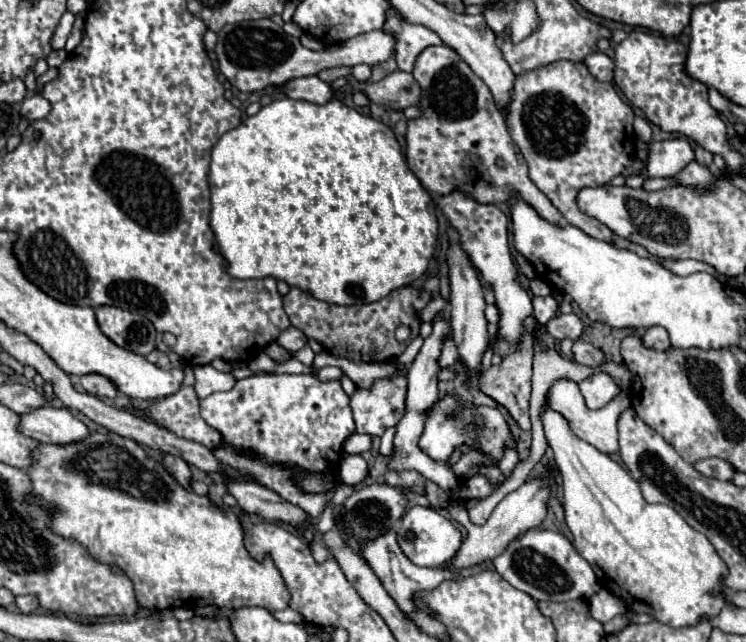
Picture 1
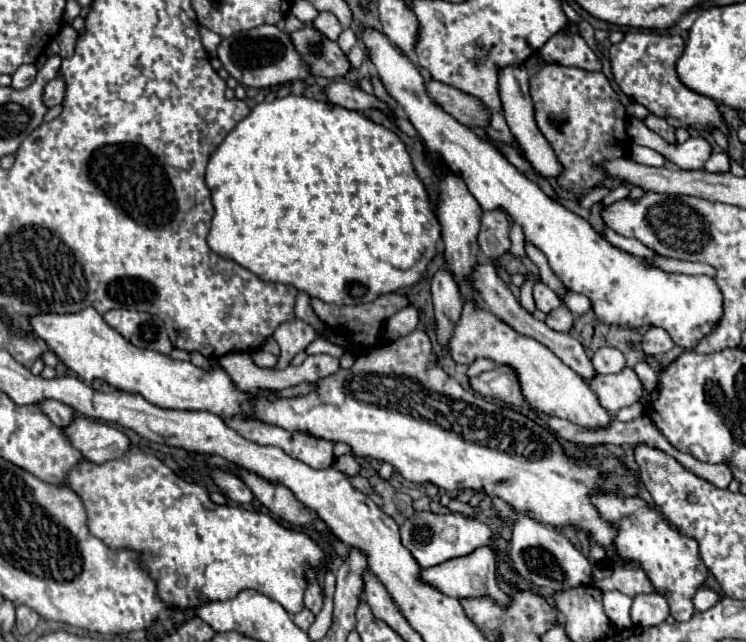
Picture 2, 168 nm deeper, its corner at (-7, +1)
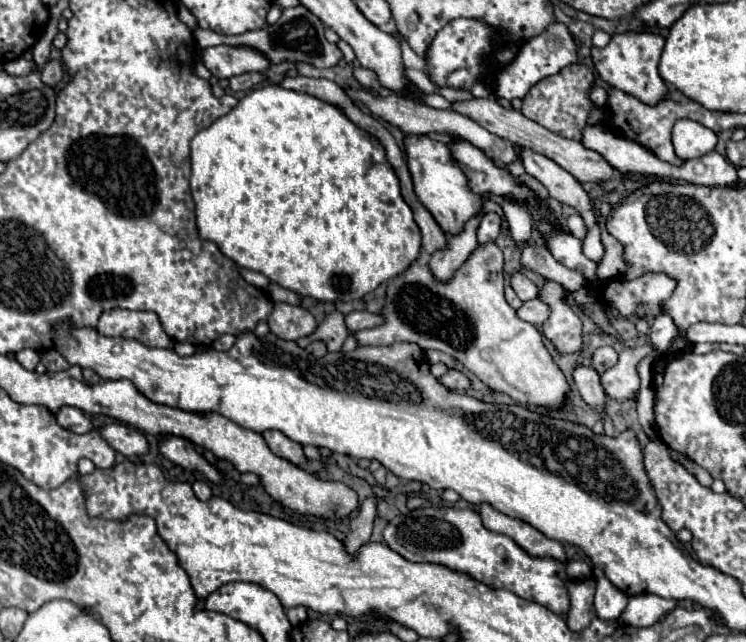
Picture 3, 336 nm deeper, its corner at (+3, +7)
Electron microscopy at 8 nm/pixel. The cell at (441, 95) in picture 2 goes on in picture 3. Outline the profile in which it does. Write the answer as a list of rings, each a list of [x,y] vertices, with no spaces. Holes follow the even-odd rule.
[[[475,98],[475,100],[469,100],[469,102],[455,102],[453,110],[469,116],[471,120],[477,120],[477,124],[481,124],[483,128],[487,128],[489,132],[493,132],[493,134],[497,134],[501,138],[513,140],[515,144],[519,144],[523,148],[529,148],[533,152],[539,152],[539,154],[551,158],[555,164],[559,164],[569,174],[573,174],[579,182],[601,182],[601,180],[619,178],[619,176],[627,176],[627,178],[637,182],[637,178],[641,176],[641,174],[619,174],[619,172],[613,172],[613,168],[609,168],[609,164],[605,164],[605,160],[601,160],[601,156],[597,156],[597,152],[589,152],[587,148],[581,148],[581,144],[577,140],[569,140],[569,138],[563,138],[563,136],[557,136],[557,134],[549,132],[547,128],[543,128],[537,122],[529,120],[527,116],[523,116],[519,110],[503,108],[495,100]]]

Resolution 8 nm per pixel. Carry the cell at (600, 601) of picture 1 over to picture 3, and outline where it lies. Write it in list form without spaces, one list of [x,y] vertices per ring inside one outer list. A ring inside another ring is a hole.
[[[593,568],[593,574],[597,576],[597,592],[595,592],[597,618],[617,620],[627,606],[627,596],[621,590],[613,588],[609,580],[605,580],[605,574],[601,568]]]

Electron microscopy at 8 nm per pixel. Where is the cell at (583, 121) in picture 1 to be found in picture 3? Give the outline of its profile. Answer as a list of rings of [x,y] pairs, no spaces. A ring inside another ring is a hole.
[[[571,64],[563,68],[559,74],[547,76],[539,84],[535,84],[523,98],[521,112],[559,136],[581,138],[581,128],[585,128],[585,120],[593,108],[593,102],[587,96],[591,86],[593,86],[593,72],[583,64]]]

